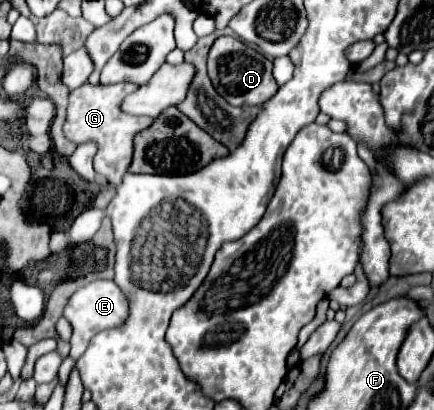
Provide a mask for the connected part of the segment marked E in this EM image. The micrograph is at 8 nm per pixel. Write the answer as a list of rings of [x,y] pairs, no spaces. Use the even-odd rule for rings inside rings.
[[[96,280],[92,284],[80,288],[70,298],[68,306],[64,308],[64,316],[70,320],[70,324],[74,328],[74,334],[70,338],[70,344],[72,344],[70,356],[72,356],[72,360],[78,360],[86,352],[92,336],[96,336],[104,328],[118,328],[120,324],[124,324],[124,320],[128,318],[128,298],[124,296],[124,292],[120,292],[120,288],[114,280]]]

